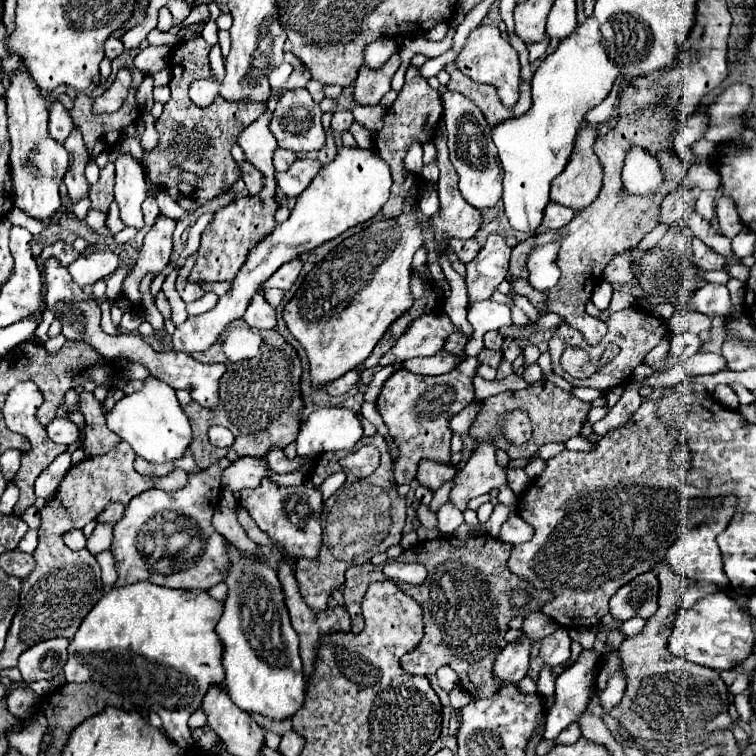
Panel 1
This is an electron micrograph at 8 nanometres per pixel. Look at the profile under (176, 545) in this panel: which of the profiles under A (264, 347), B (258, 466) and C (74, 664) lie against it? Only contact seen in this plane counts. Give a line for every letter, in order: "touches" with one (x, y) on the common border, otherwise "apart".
A: touches (209, 466)
B: touches (221, 480)
C: touches (163, 586)

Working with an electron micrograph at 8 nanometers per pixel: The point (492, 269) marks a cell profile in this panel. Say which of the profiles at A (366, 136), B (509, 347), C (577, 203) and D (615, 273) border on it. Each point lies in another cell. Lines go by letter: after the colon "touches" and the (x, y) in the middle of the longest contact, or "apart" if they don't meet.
A: apart
B: apart
C: apart
D: apart

